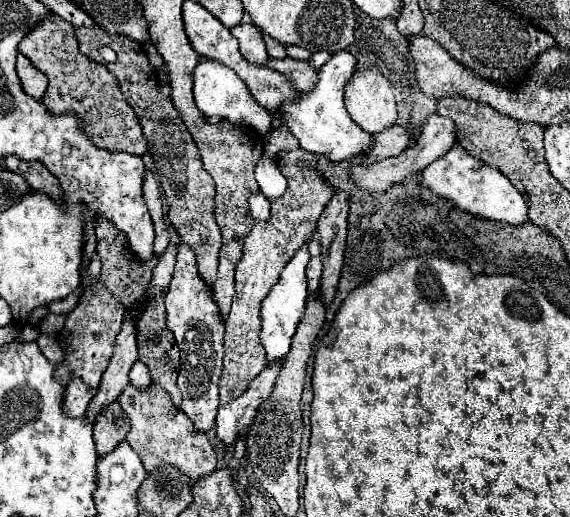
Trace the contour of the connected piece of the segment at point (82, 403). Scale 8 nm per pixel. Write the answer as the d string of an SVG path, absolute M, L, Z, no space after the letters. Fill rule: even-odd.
M72 378L66 386L66 396L64 396L64 412L68 416L84 416L88 410L90 400L94 398L94 392L78 378Z

